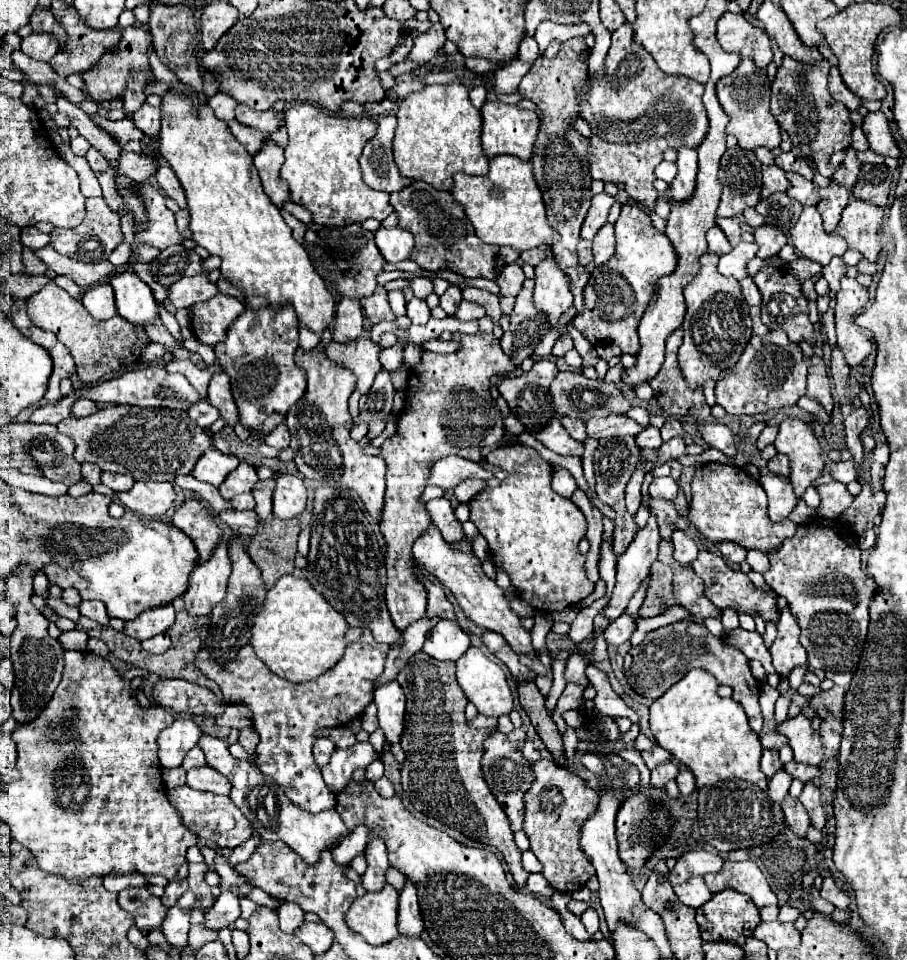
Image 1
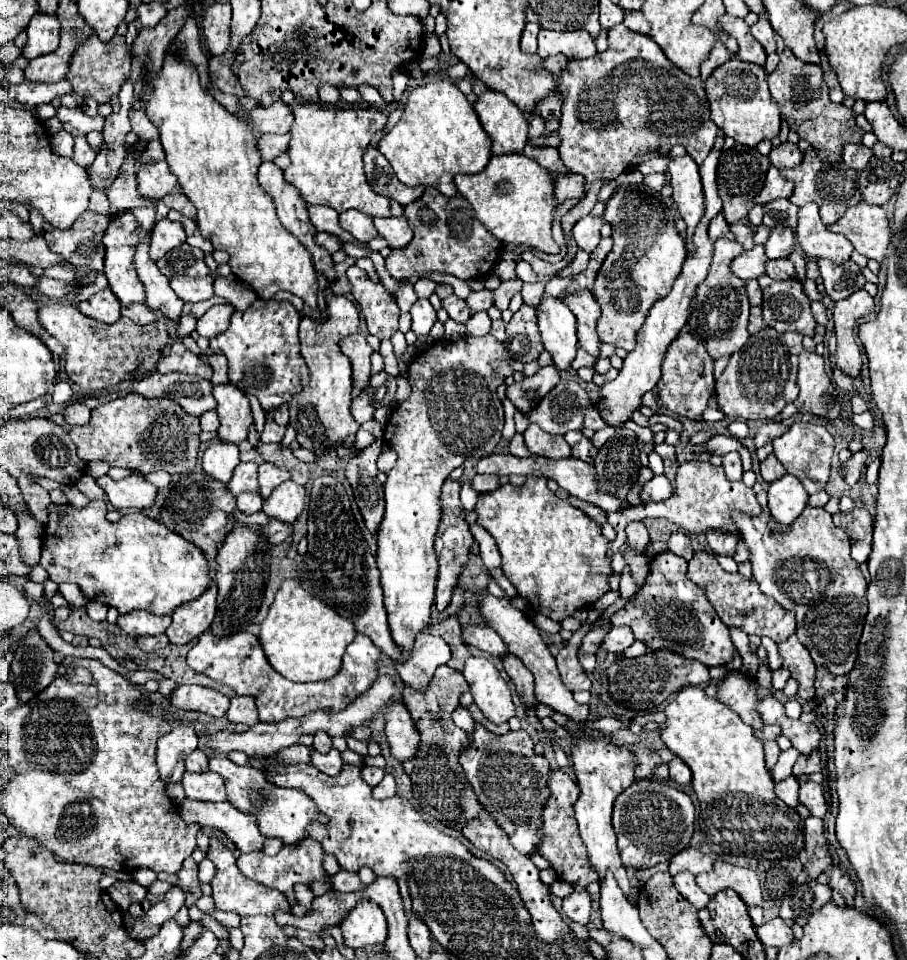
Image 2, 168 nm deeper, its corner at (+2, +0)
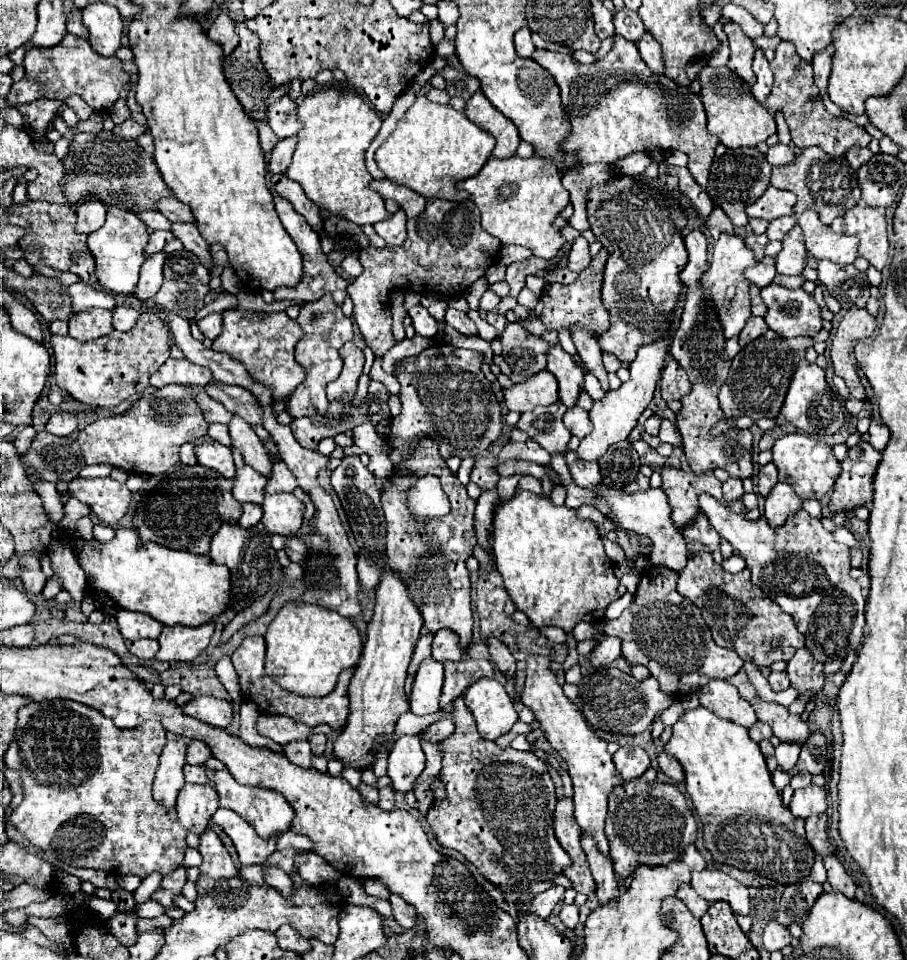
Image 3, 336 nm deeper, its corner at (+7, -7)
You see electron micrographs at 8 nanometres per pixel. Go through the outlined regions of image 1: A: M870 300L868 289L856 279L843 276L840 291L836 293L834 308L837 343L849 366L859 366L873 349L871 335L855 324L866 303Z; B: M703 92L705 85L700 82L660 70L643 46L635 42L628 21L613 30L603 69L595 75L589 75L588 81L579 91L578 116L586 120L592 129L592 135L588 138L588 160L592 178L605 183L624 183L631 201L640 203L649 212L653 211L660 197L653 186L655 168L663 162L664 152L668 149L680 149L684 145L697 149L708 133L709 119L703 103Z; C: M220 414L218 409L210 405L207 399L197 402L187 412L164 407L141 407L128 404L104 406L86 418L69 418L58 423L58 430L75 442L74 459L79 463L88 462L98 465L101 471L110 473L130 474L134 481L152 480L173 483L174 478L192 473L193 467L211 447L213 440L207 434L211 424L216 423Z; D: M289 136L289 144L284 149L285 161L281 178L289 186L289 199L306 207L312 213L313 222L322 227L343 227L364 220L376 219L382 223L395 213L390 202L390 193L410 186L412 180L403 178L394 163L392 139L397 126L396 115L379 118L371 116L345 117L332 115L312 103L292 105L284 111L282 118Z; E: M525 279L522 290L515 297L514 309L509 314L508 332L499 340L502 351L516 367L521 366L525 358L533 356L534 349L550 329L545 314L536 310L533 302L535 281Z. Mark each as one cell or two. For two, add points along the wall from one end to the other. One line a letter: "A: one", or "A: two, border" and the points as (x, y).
A: one
B: one
C: two, border (186, 413), (196, 422), (206, 431)
D: two, border (376, 119), (376, 131), (363, 146), (358, 162), (362, 179), (373, 189), (389, 193)
E: one

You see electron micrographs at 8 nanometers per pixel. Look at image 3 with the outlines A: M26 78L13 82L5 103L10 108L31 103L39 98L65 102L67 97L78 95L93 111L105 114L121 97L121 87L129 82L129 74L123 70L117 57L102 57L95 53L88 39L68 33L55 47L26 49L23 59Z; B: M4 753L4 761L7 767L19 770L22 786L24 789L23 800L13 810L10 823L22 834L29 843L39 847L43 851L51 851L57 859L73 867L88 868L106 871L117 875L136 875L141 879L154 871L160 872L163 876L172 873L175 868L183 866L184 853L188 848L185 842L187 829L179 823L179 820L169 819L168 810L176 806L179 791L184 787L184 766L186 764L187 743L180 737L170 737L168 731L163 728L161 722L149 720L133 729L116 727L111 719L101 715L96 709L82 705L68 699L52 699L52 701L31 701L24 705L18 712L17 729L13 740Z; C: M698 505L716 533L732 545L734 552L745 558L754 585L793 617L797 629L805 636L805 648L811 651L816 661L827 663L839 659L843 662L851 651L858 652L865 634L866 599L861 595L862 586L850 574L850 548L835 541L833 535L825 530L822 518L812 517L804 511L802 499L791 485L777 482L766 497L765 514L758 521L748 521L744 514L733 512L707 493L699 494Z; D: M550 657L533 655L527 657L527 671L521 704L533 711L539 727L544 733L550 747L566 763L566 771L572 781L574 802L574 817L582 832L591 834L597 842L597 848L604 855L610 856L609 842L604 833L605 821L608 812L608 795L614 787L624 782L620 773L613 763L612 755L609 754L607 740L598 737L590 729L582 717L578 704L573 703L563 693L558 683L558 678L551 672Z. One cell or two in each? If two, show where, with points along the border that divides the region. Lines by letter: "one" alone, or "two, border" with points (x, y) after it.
A: two, border (26, 79), (35, 80), (41, 86), (41, 97)
B: two, border (169, 736), (160, 752), (151, 785), (152, 798), (167, 810)
C: two, border (801, 508), (793, 512), (779, 526), (770, 524), (764, 518), (764, 515)
D: one

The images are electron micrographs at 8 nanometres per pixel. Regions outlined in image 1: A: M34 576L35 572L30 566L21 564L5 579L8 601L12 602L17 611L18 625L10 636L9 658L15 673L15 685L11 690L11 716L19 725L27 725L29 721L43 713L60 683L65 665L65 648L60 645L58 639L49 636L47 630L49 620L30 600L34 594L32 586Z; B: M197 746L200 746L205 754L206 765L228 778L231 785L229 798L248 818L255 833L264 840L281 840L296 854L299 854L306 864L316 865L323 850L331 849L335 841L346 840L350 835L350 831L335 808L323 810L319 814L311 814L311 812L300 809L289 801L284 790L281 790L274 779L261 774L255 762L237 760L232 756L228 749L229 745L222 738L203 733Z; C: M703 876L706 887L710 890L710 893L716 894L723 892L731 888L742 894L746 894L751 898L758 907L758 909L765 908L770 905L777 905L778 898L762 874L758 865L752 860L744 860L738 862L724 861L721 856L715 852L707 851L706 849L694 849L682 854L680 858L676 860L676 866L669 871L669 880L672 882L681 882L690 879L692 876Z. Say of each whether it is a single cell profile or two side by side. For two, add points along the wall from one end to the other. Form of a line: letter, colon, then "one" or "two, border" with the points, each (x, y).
A: one
B: one
C: two, border (725, 861), (718, 871), (707, 873), (703, 877)

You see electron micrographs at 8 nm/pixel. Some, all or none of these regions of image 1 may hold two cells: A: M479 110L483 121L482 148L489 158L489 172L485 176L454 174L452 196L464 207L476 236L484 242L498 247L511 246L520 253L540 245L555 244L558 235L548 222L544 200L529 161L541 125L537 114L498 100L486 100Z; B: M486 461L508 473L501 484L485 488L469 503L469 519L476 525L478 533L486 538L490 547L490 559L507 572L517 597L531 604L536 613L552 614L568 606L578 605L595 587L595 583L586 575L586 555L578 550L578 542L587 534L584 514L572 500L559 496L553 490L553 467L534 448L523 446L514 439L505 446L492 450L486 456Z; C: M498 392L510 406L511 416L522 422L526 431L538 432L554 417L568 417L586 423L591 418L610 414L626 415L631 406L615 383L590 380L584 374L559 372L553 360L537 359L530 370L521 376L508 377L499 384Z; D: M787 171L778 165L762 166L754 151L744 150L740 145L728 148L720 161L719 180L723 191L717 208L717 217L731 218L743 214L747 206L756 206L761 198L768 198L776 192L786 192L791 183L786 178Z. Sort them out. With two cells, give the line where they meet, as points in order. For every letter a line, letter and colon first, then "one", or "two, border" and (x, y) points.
A: two, border (489, 159), (498, 154), (508, 154), (516, 155), (528, 161)
B: one
C: two, border (558, 371), (548, 387), (551, 404), (557, 416)
D: two, border (762, 166), (761, 181), (761, 195)

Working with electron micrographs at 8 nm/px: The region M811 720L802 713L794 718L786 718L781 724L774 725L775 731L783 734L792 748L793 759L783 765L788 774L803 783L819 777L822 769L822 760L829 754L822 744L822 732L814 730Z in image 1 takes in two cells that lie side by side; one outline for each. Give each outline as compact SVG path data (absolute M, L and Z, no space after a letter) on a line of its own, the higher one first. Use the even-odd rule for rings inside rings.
M802 713L794 718L786 718L781 724L774 725L775 731L783 734L792 748L795 762L822 766L822 760L829 754L822 744L822 732L814 730L811 720Z
M794 759L788 764L783 765L784 769L787 769L788 774L791 774L793 778L797 778L803 783L810 782L814 777L819 777L822 766L813 766L802 762L795 762Z

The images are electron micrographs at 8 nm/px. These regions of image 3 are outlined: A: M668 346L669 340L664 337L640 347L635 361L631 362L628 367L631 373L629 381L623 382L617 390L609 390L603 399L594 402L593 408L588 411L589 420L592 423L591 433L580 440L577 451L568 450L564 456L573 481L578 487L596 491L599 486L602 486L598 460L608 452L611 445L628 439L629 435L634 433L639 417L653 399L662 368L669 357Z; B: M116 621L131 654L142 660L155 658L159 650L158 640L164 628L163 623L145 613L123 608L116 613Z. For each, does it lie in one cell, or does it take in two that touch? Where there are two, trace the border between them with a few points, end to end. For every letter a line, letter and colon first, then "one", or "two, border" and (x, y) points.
A: two, border (574, 452), (583, 460), (595, 460), (597, 462)
B: two, border (126, 640), (142, 637), (155, 638), (157, 640)

